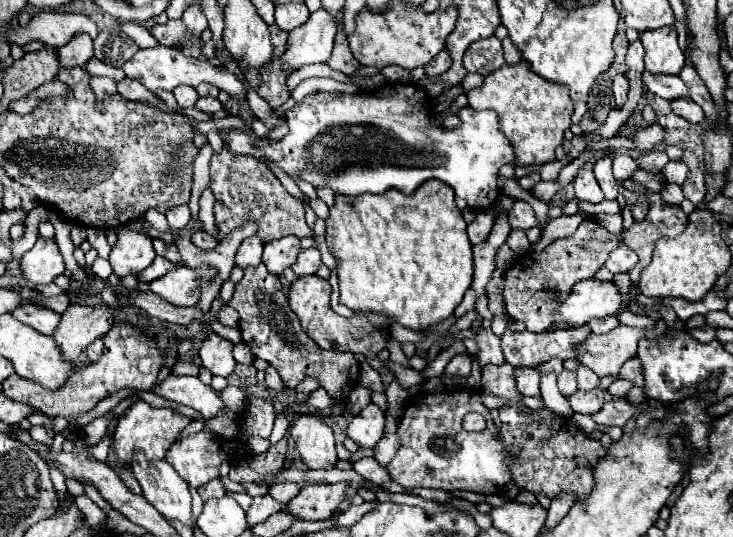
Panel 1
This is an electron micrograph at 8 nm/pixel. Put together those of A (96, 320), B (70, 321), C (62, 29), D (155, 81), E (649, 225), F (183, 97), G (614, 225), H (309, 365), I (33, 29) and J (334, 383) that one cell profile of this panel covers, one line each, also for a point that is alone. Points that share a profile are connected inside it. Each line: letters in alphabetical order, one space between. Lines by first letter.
A B
C I
D
E
F
G
H J

